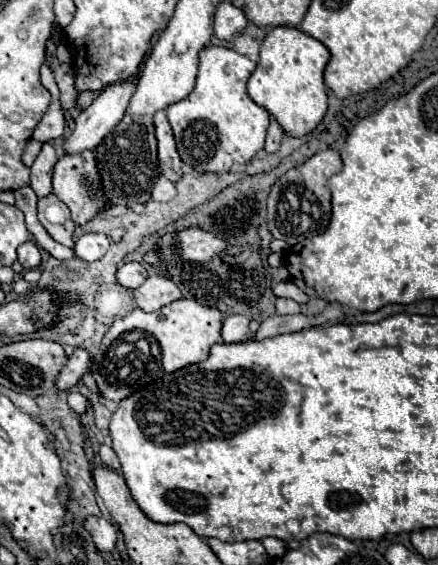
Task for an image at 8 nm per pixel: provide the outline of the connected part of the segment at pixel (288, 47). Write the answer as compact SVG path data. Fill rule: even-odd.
M285 25L271 27L271 31L263 39L257 69L253 71L247 83L249 97L257 105L267 109L279 121L285 133L301 137L313 131L327 111L323 71L329 59L331 59L329 49L321 41L303 33L301 29Z

